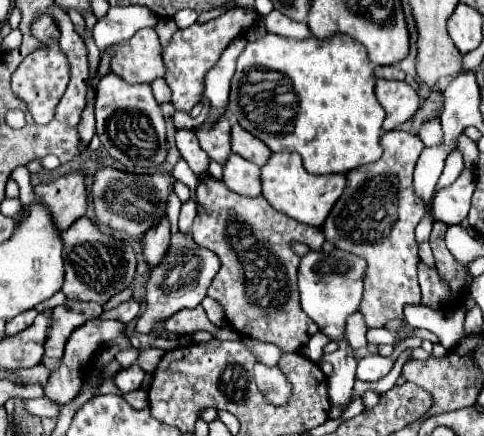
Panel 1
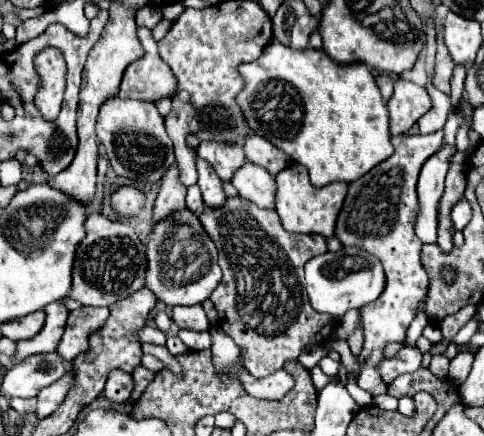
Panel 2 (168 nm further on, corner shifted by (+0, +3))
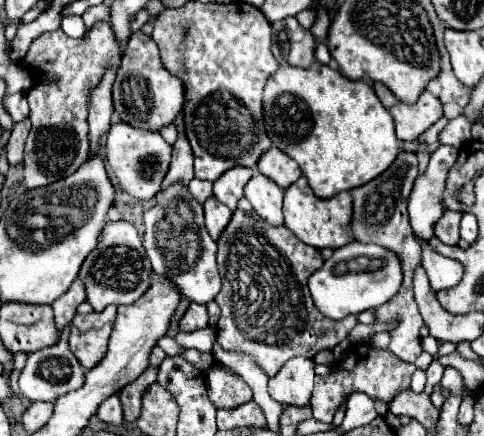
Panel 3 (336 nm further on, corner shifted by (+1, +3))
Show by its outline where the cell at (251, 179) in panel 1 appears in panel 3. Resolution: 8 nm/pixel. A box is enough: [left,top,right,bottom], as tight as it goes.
[245,173,283,225]

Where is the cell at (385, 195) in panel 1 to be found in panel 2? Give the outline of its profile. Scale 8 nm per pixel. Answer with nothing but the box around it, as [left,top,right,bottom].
[336,131,444,397]

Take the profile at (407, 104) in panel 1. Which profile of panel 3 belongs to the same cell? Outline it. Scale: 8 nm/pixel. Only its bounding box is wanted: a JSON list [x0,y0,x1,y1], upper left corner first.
[389,91,443,141]

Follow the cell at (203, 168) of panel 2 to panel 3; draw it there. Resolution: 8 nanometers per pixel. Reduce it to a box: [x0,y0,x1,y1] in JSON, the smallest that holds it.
[205,195,231,241]

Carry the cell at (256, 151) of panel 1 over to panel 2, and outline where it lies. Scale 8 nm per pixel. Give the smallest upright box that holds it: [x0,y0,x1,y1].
[244,135,292,175]

